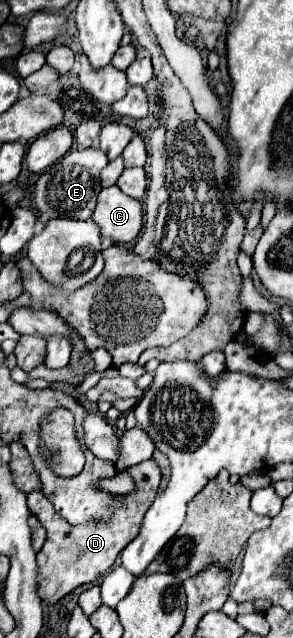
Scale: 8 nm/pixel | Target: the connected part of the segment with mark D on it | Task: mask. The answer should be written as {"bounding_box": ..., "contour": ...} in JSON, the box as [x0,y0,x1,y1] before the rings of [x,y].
{"bounding_box":[27,460,161,606],"contour":[[[145,460],[137,466],[131,466],[129,476],[135,482],[135,492],[121,496],[121,502],[113,508],[113,514],[107,520],[89,520],[85,524],[71,526],[56,512],[52,503],[45,507],[45,496],[40,491],[33,491],[27,495],[30,511],[37,516],[41,526],[47,530],[47,540],[37,552],[37,592],[41,602],[53,606],[57,600],[67,596],[81,584],[93,582],[97,576],[103,576],[121,554],[121,550],[139,534],[141,522],[149,506],[153,504],[159,484],[161,484],[161,468],[155,460]]]}

